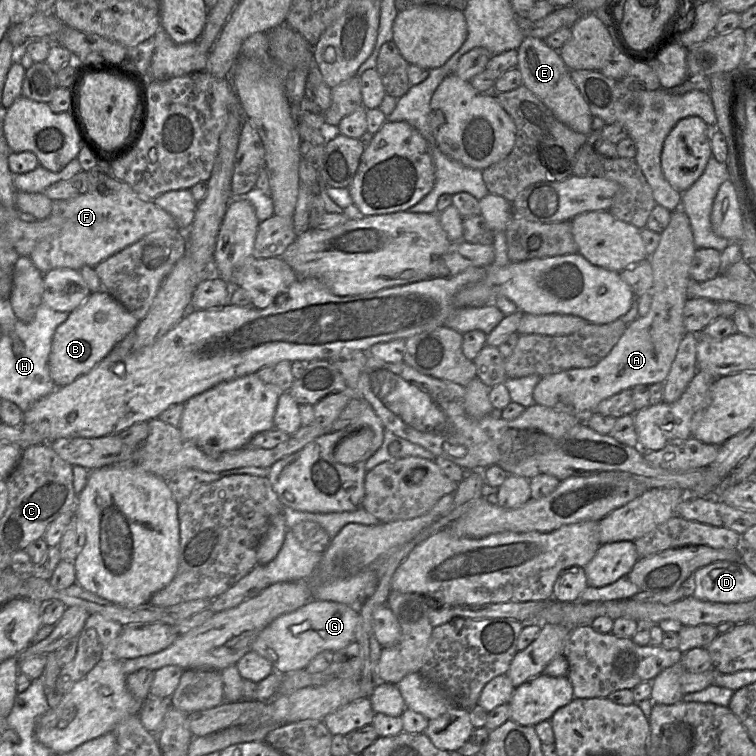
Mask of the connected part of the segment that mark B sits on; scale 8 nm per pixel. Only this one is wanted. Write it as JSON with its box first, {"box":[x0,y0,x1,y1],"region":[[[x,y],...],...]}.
{"box":[48,290,139,387],"region":[[[106,290],[90,293],[55,330],[48,358],[53,382],[57,387],[66,386],[90,371],[118,342],[135,330],[139,321]]]}

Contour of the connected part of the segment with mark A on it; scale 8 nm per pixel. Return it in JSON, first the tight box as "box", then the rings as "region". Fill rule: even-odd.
{"box":[533,209,696,417],"region":[[[681,209],[673,211],[667,228],[660,234],[657,249],[649,256],[653,286],[648,313],[629,323],[617,344],[595,366],[542,376],[533,390],[534,402],[573,416],[585,417],[594,412],[599,402],[625,389],[639,384],[664,382],[686,333],[683,311],[688,300],[689,271],[696,249],[688,215]]]}

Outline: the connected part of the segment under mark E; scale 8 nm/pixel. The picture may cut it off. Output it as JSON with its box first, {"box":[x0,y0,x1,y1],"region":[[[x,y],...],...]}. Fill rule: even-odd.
{"box":[517,36,594,136],"region":[[[526,36],[518,48],[517,67],[521,72],[523,85],[544,103],[560,122],[586,136],[592,132],[594,116],[557,50],[550,48],[544,39]]]}

